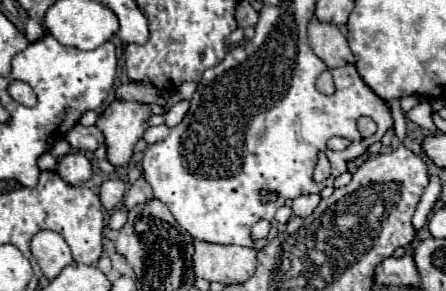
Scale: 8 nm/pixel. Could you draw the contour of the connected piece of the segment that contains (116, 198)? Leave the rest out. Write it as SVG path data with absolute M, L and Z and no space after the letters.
M114 178L114 180L106 180L102 186L100 186L100 200L102 200L102 206L106 210L114 210L122 204L122 198L124 198L124 192L126 192L126 182L120 180L120 178Z

